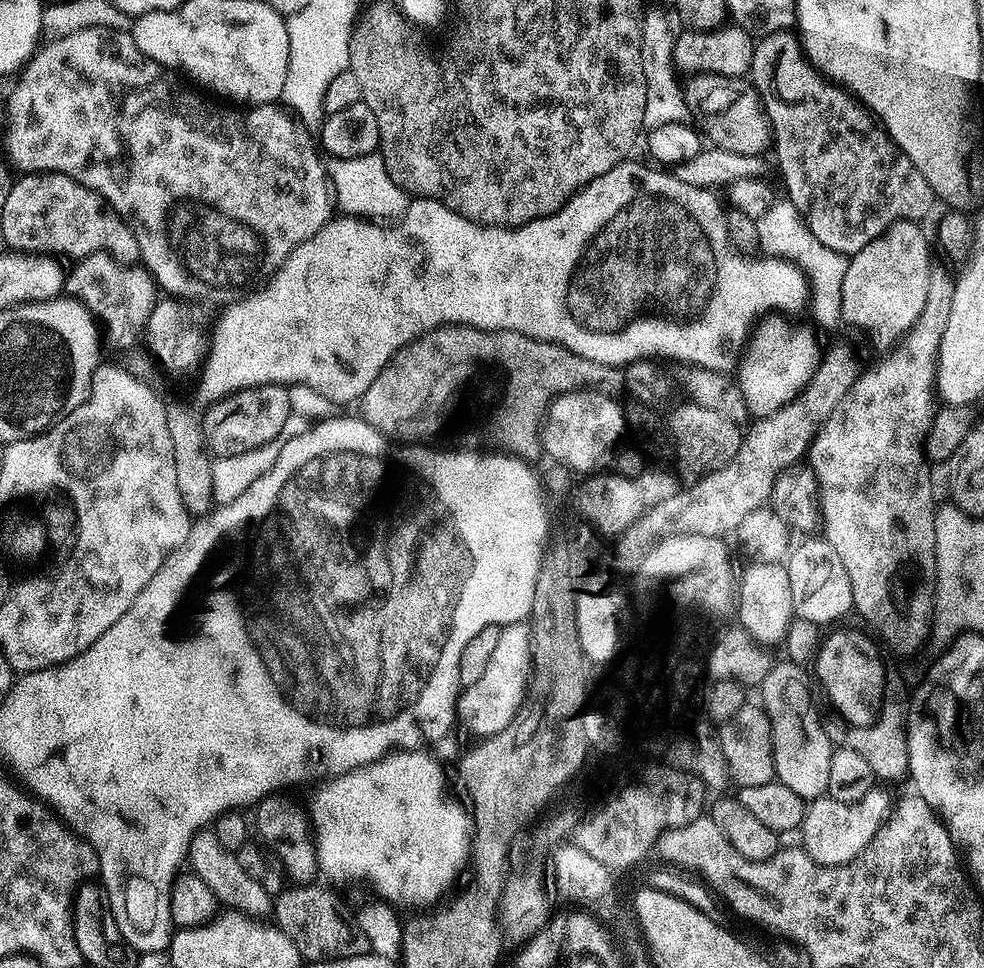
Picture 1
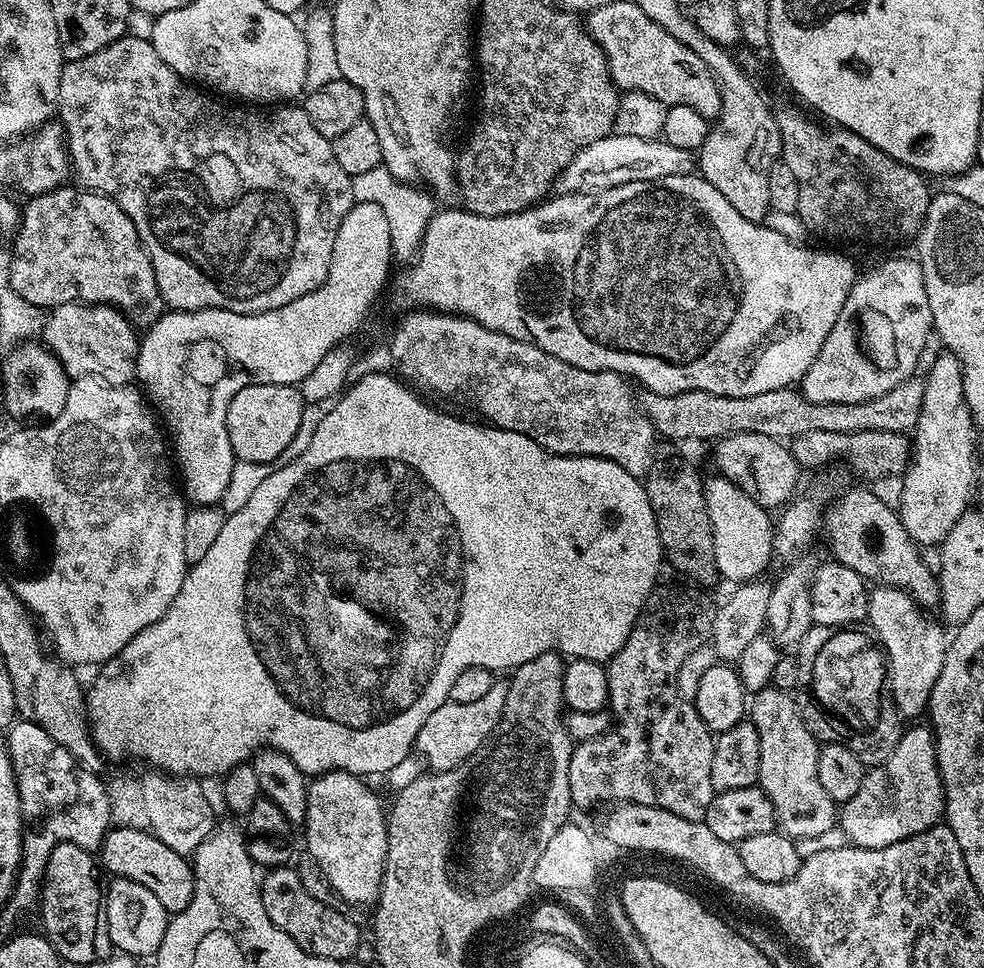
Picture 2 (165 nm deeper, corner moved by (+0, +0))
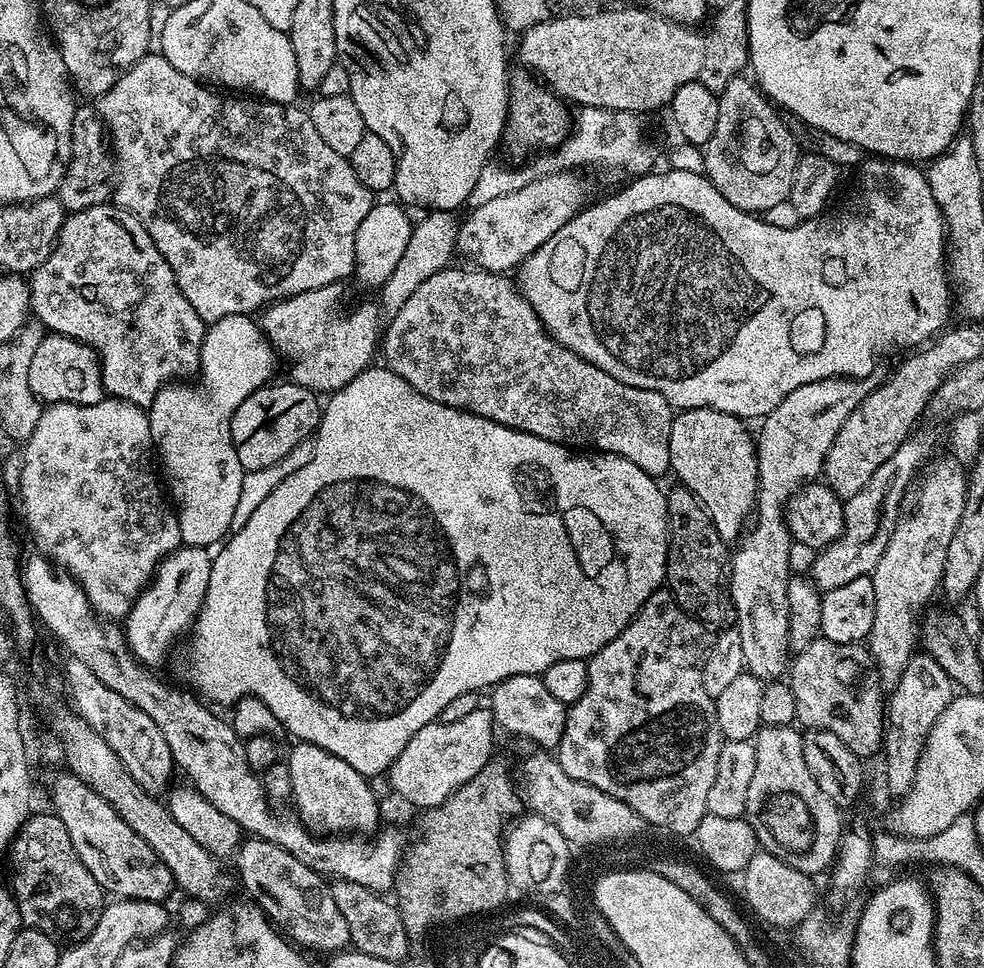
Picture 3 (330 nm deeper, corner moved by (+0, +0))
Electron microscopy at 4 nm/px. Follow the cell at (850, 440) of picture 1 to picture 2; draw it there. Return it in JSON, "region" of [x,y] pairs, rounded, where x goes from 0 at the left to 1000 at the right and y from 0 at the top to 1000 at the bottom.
{"region":[[[890,605],[881,615],[880,640],[886,644],[891,657],[889,660],[900,679],[900,711],[904,721],[911,726],[911,733],[916,741],[931,740],[934,736],[936,739],[943,730],[953,696],[957,696],[961,673],[960,650],[954,644],[951,646],[949,642],[942,640],[936,625],[917,607]]]}

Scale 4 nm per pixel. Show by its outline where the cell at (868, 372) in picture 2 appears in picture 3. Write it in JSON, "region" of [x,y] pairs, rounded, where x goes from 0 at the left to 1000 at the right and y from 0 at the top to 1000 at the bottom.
{"region":[[[858,390],[832,393],[819,399],[811,399],[782,430],[775,431],[772,450],[768,455],[768,472],[770,473],[770,490],[772,502],[768,509],[766,540],[753,553],[742,574],[742,611],[746,640],[754,659],[754,676],[756,689],[765,698],[777,705],[794,701],[803,686],[803,666],[801,664],[801,597],[805,583],[805,566],[807,559],[801,550],[801,541],[797,538],[797,526],[802,517],[817,503],[828,497],[836,489],[837,475],[840,473],[845,459],[852,450],[861,430],[873,419],[875,410],[865,401]]]}

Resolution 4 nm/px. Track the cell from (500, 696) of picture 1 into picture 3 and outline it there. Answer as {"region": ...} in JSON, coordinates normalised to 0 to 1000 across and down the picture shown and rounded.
{"region":[[[485,729],[462,746],[439,745],[417,762],[412,775],[398,788],[394,796],[396,810],[409,825],[425,833],[424,836],[447,832],[496,789],[501,780],[502,758],[500,735],[492,729]]]}

